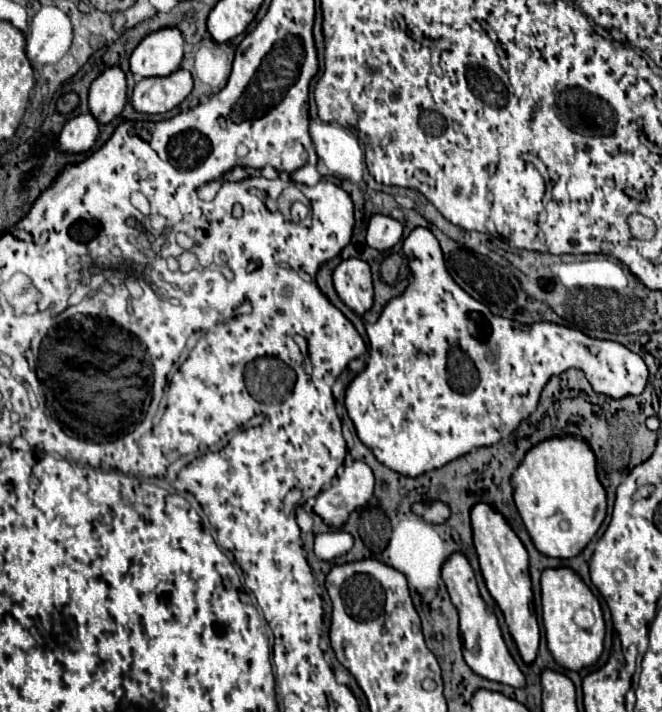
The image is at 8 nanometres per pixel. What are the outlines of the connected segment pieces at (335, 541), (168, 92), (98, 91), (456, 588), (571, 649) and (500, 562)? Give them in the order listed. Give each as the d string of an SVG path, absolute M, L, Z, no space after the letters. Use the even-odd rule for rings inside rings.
M328 531L328 533L320 533L316 535L316 543L314 543L314 555L320 561L334 561L336 557L348 553L352 549L352 535L346 531Z
M178 69L168 79L140 79L132 93L132 107L138 113L166 113L178 107L192 91L192 77L188 71Z
M120 67L106 69L90 85L88 105L92 117L100 127L112 123L122 113L126 105L126 79Z
M454 553L442 567L442 579L446 583L446 589L452 597L454 607L458 609L460 615L460 633L462 633L462 645L464 645L464 661L468 663L468 667L490 681L498 681L510 687L524 687L524 675L518 669L518 665L514 663L512 655L508 653L508 647L502 639L502 631L498 627L498 619L496 615L488 613L484 599L480 597L476 579L474 579L474 571L470 567L470 563L466 561L466 557L462 553Z
M568 567L562 569L546 569L542 573L542 623L546 631L546 643L556 659L558 665L562 665L568 671L582 671L584 667L594 665L602 651L604 651L604 615L600 609L598 599L592 595L592 591L584 585L584 581ZM578 609L590 609L596 617L594 625L590 629L582 629L574 623L574 613Z
M486 503L474 505L472 529L474 529L474 545L478 551L480 569L482 569L486 587L504 613L506 625L522 655L522 661L526 665L530 665L538 653L540 629L538 629L534 609L532 609L534 597L532 597L532 585L530 585L530 575L528 575L528 553L526 553L522 541L516 537L516 533L506 523L506 519Z

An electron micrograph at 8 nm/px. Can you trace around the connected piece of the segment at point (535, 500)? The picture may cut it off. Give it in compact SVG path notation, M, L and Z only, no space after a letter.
M548 439L532 447L514 471L514 501L534 547L554 559L572 559L592 541L606 517L606 491L596 475L596 457L582 439Z

